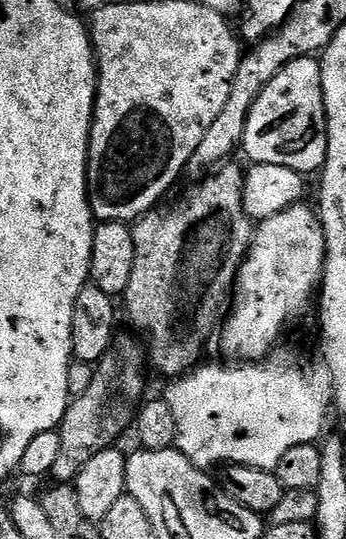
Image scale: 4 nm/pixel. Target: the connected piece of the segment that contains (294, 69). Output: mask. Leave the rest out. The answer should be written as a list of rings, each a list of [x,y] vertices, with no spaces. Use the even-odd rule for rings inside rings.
[[[314,56],[299,57],[293,63],[289,63],[261,91],[247,120],[241,149],[244,154],[247,152],[252,157],[250,160],[256,165],[274,163],[304,175],[318,172],[327,164],[329,131],[327,108],[323,102],[323,71],[320,62]]]

